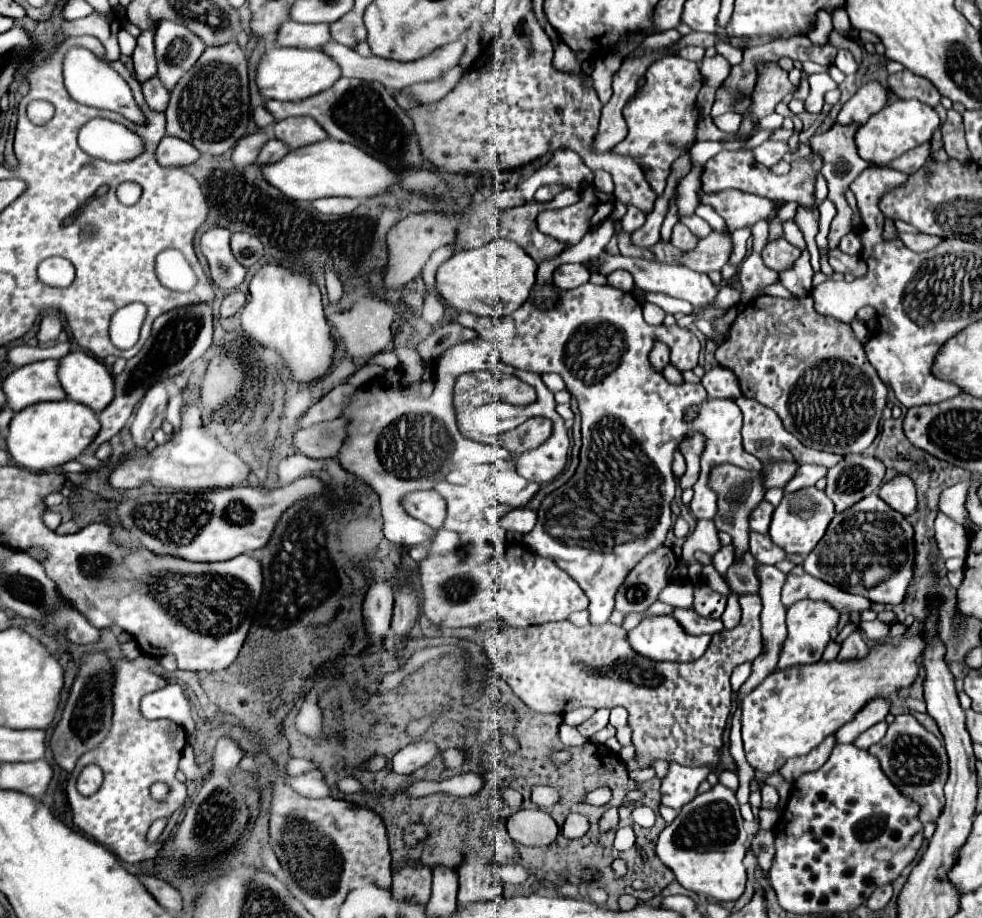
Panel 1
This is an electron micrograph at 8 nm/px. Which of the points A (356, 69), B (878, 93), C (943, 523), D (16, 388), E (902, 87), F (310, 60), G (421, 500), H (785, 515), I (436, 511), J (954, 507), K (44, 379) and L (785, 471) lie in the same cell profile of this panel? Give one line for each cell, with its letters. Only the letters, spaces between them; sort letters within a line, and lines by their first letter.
A
B
C
D K
E
F
G I
H
J
L

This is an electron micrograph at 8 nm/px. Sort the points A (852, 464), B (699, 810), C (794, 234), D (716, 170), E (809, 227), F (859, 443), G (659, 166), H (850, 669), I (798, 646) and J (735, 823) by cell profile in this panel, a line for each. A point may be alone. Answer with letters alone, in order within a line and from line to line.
A
B J
C
D
E
F
G
H
I

